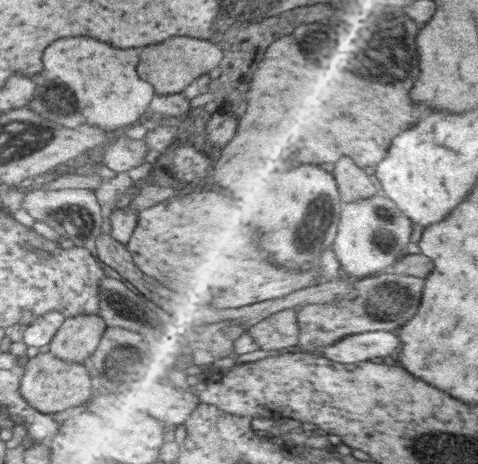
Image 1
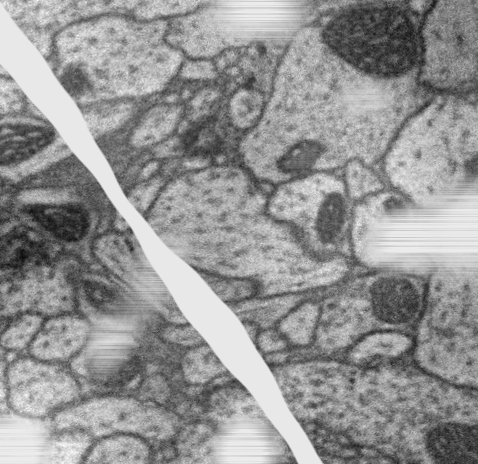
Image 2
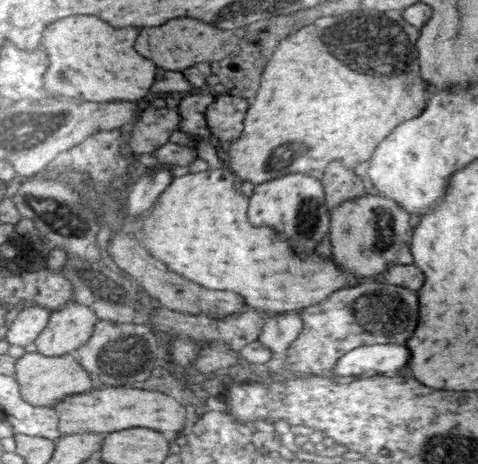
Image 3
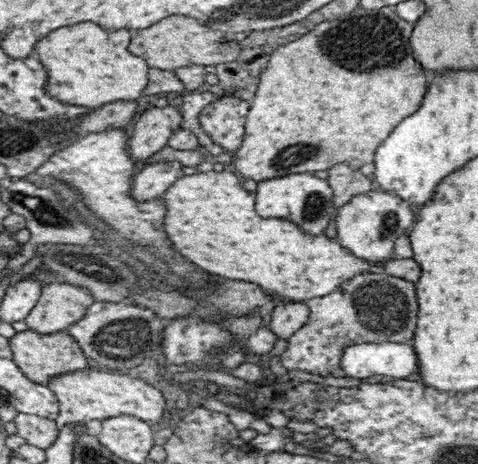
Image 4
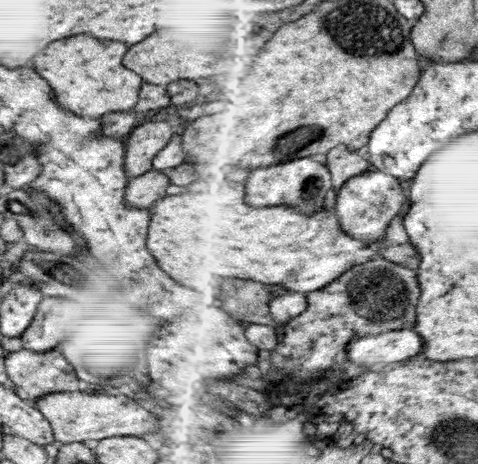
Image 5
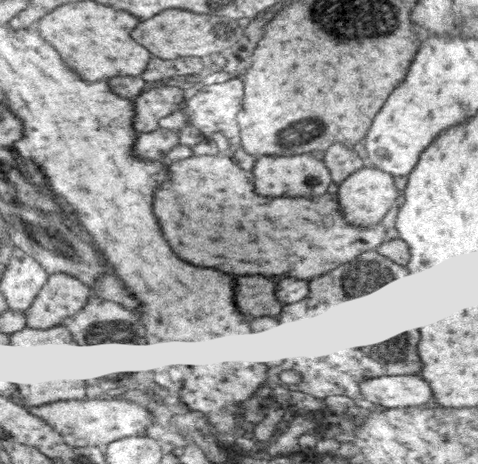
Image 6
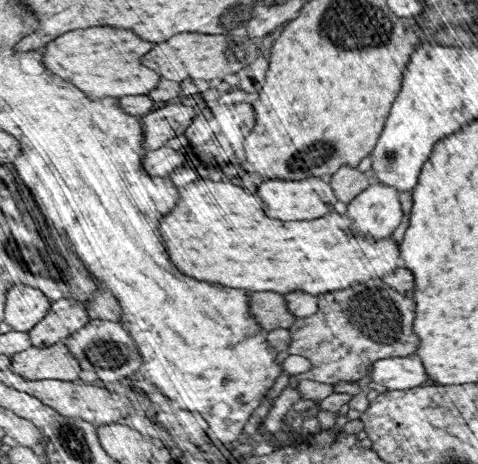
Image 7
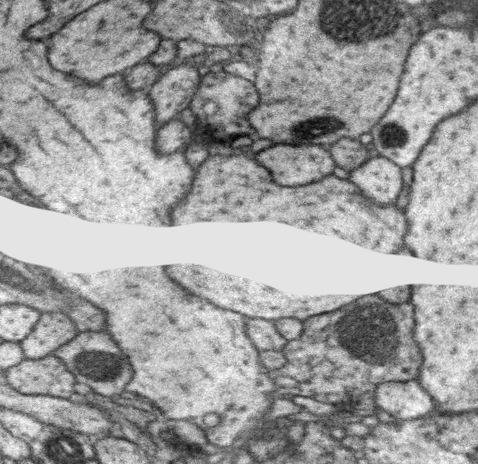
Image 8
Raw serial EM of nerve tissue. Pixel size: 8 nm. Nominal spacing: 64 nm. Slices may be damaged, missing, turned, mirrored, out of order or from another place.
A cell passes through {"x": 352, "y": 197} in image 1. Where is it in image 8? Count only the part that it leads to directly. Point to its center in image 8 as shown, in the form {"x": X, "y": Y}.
{"x": 348, "y": 154}

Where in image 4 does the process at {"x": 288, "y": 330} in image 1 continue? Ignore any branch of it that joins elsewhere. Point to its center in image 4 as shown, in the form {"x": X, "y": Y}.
{"x": 285, "y": 320}

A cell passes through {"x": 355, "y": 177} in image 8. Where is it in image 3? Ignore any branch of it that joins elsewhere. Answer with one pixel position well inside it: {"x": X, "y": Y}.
{"x": 366, "y": 233}

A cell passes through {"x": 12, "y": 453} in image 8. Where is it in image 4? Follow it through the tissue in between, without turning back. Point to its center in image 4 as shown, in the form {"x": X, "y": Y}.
{"x": 42, "y": 432}

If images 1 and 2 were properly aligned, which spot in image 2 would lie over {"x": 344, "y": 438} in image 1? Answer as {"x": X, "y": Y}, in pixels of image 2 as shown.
{"x": 355, "y": 440}

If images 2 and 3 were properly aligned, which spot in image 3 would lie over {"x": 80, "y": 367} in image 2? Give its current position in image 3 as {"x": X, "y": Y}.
{"x": 92, "y": 362}

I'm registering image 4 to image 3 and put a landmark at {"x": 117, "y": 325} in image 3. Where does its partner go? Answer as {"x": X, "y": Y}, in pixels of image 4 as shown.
{"x": 120, "y": 309}

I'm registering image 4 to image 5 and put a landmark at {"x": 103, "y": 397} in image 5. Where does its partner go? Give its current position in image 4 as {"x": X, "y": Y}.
{"x": 108, "y": 375}

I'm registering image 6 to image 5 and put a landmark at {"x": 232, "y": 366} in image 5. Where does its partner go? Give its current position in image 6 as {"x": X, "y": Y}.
{"x": 237, "y": 383}

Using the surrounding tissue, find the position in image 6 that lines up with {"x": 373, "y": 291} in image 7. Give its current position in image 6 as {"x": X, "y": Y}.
{"x": 367, "y": 265}

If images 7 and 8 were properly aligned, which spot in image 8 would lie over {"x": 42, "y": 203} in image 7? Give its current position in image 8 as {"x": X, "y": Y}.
{"x": 45, "y": 194}

